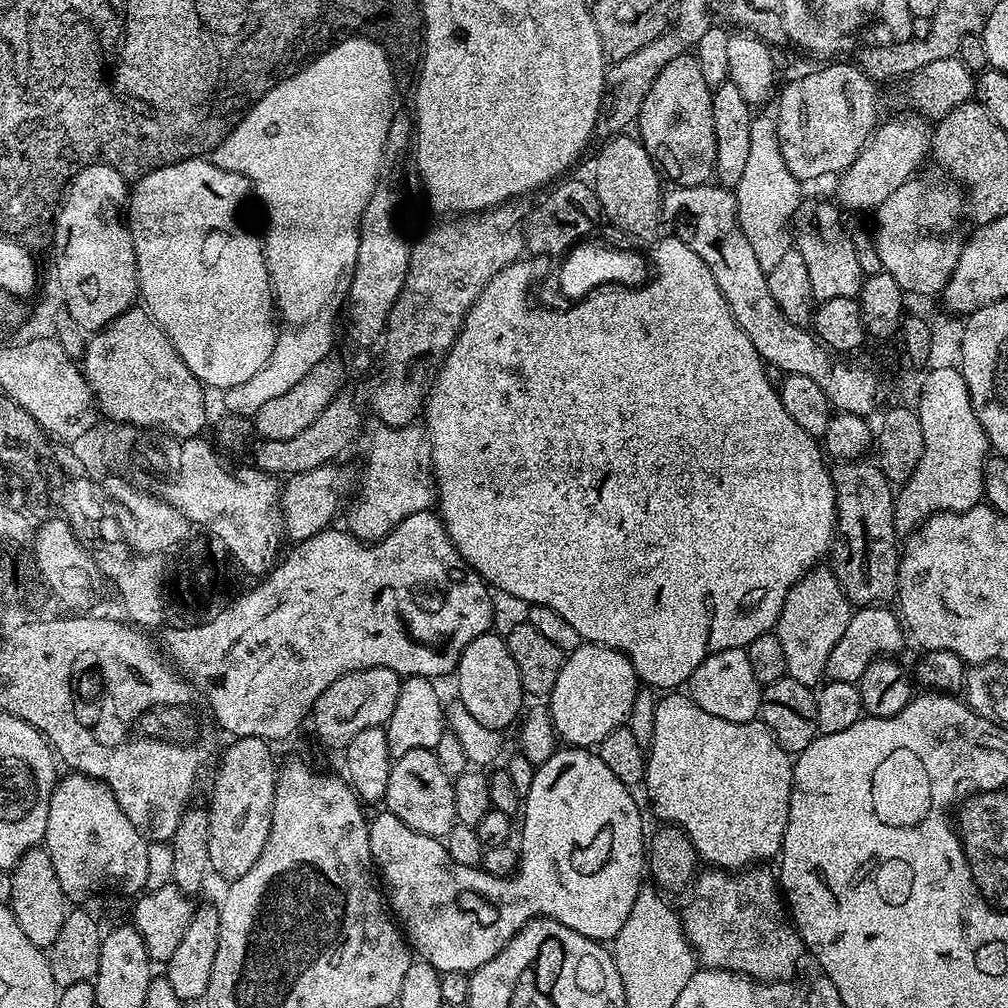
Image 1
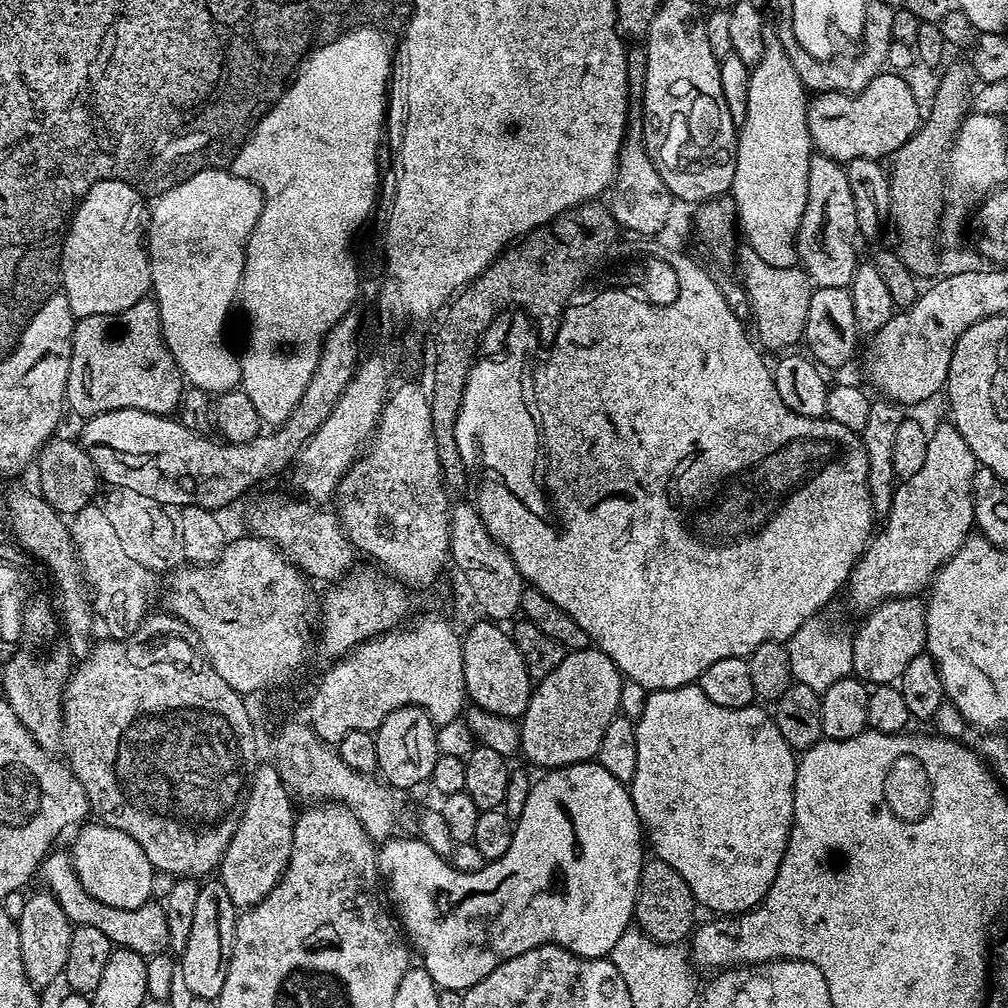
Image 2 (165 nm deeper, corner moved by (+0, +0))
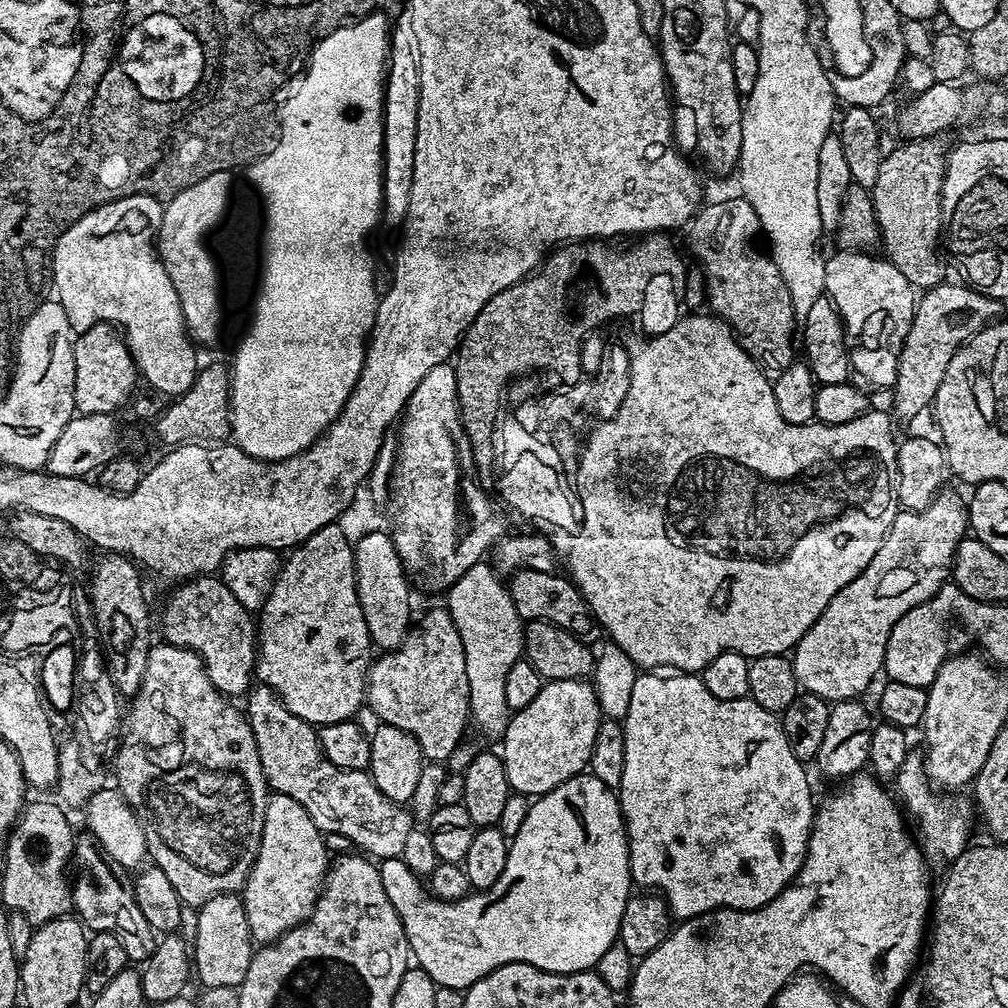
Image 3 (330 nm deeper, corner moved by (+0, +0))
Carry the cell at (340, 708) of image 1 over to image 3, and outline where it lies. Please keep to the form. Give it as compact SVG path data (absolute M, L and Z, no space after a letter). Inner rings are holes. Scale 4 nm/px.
M447 607L432 608L420 620L420 633L409 635L404 643L398 648L385 651L383 654L377 655L372 661L372 666L368 670L368 687L366 689L366 704L367 707L372 707L372 712L377 716L377 721L380 724L389 724L390 726L398 726L398 730L406 730L406 734L410 734L418 742L420 751L423 752L425 761L447 761L452 751L455 750L461 741L465 739L464 727L469 727L469 709L468 695L470 687L467 686L466 678L466 658L463 654L462 638L458 626L454 626L452 616L448 612Z

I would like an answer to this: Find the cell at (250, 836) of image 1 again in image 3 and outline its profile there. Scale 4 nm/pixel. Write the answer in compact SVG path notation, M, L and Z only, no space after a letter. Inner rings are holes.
M278 792L269 795L258 854L242 889L246 922L253 941L271 944L308 919L320 898L330 867L324 841L318 826L294 798Z

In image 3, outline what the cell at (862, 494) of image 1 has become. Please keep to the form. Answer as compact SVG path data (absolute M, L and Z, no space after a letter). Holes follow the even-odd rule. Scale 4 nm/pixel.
M964 282L935 284L917 299L910 334L906 334L906 342L898 358L896 382L890 389L891 411L897 421L914 419L927 404L929 407L935 401L946 366L950 366L950 358L954 358L956 351L971 336L977 336L989 322L995 321L1001 315L1000 308L1001 301L984 296L977 288Z

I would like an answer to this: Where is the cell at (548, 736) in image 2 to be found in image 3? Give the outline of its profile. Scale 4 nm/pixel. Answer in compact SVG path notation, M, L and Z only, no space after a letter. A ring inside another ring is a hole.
M587 679L541 683L538 698L511 713L502 735L502 759L513 793L529 798L544 796L554 786L581 775L589 767L601 719L600 699Z

